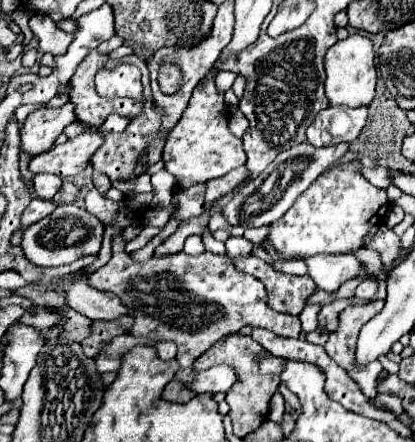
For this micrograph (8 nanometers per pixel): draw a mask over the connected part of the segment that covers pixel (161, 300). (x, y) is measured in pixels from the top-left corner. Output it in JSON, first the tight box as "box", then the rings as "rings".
{"box":[89,237,299,367],"rings":[[[121,237],[113,239],[111,261],[93,273],[89,283],[95,289],[115,293],[123,301],[135,321],[129,331],[133,337],[173,341],[177,345],[177,363],[181,367],[191,367],[207,347],[245,325],[269,329],[279,337],[299,337],[299,317],[273,311],[267,305],[263,283],[237,271],[229,257],[217,257],[207,251],[199,257],[191,257],[181,251],[179,255],[159,259],[159,269],[143,269],[141,263],[133,263],[127,257],[124,246]]]}

